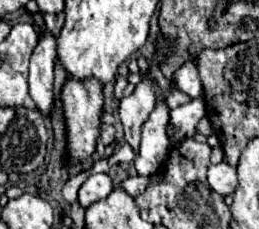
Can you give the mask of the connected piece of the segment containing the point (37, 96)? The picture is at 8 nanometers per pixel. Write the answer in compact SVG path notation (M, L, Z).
M46 31L32 51L30 77L28 77L30 97L44 115L50 115L54 109L54 91L52 91L54 63L56 63L56 37L50 31Z

